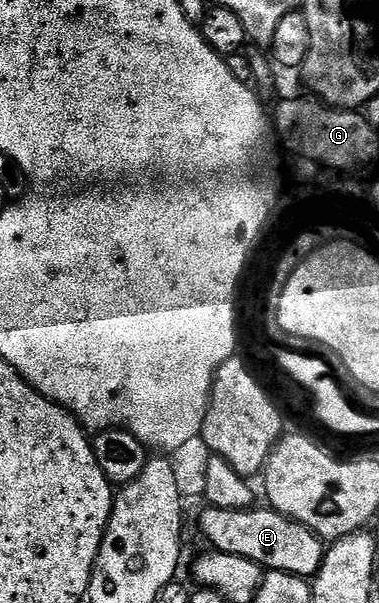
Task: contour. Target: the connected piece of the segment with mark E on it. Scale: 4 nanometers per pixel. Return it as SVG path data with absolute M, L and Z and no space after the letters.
M210 505L204 508L199 515L199 531L211 542L214 550L233 557L245 557L263 568L264 572L280 571L310 580L319 571L325 554L324 540L300 523L270 509L233 511Z

